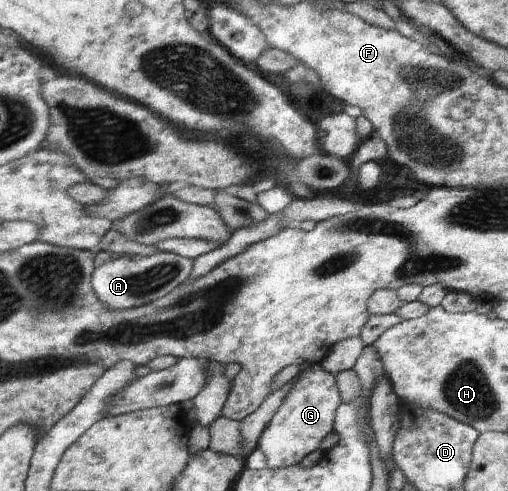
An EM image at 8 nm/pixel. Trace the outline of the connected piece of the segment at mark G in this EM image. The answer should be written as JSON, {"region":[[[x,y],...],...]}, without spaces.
{"region":[[[319,362],[311,367],[304,366],[284,397],[282,406],[258,439],[257,447],[265,452],[267,468],[298,465],[307,454],[318,450],[320,441],[333,431],[334,415],[340,403],[342,400],[335,378]]]}

